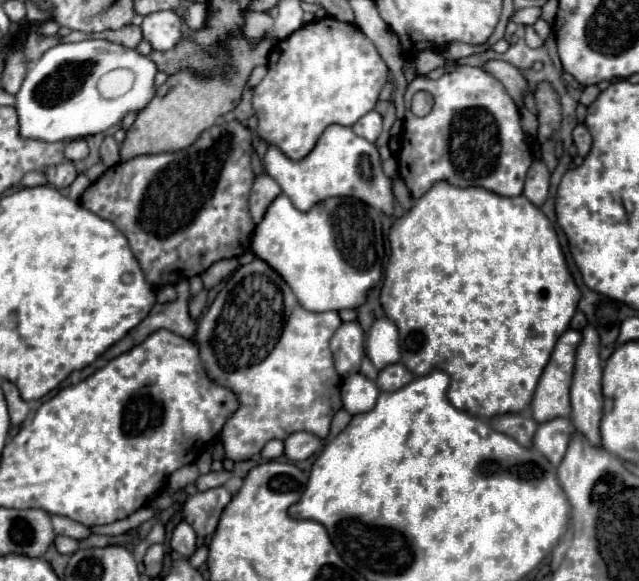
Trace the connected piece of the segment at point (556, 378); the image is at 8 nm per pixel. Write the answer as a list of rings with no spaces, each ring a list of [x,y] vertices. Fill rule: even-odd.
[[[568,329],[564,335],[560,335],[560,339],[558,339],[558,343],[554,347],[554,355],[550,357],[550,361],[548,361],[540,381],[538,381],[534,401],[530,405],[532,417],[538,423],[544,423],[546,419],[552,419],[552,417],[568,417],[570,415],[570,385],[572,385],[576,349],[578,349],[580,343],[582,343],[582,333],[580,331]]]

